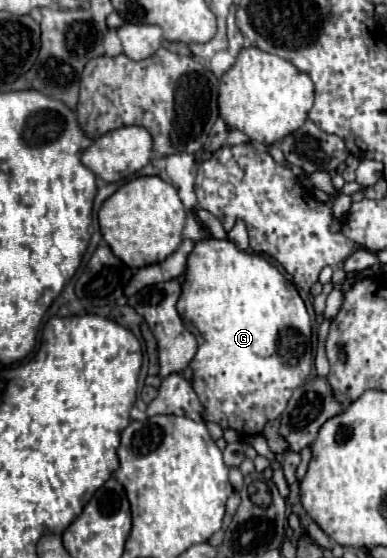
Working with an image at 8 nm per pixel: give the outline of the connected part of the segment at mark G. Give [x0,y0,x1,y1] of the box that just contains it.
[177,236,313,436]

